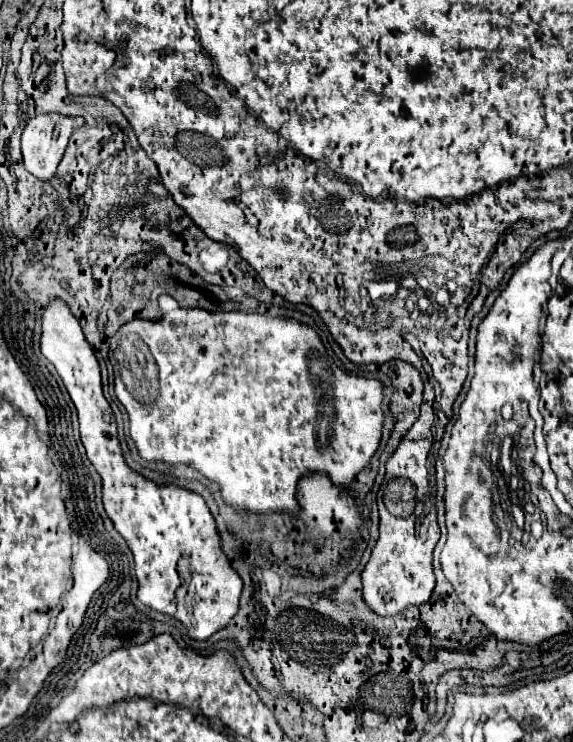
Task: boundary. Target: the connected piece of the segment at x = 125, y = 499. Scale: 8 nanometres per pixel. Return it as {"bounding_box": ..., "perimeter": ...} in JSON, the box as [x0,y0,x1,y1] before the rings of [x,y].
{"bounding_box":[40,299,242,639],"perimeter":[[[54,299],[44,311],[40,345],[42,355],[56,367],[78,409],[80,437],[86,455],[104,483],[104,509],[134,553],[140,583],[138,599],[160,613],[180,619],[192,639],[208,639],[214,631],[224,629],[236,615],[242,593],[242,579],[222,551],[216,521],[208,505],[190,489],[156,485],[126,465],[114,413],[102,395],[100,365],[80,331],[78,319],[74,319],[60,299]]]}

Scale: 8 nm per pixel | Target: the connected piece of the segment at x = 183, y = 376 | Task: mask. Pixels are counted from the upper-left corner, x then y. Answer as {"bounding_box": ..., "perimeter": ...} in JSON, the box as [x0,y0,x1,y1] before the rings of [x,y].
{"bounding_box":[114,295,382,513],"perimeter":[[[170,295],[160,297],[160,309],[164,313],[160,321],[138,319],[138,337],[144,339],[144,343],[148,345],[148,349],[154,355],[156,365],[158,365],[158,395],[156,395],[156,399],[152,403],[140,403],[134,395],[128,393],[128,389],[124,385],[114,387],[118,401],[128,411],[130,437],[134,439],[140,457],[144,457],[146,461],[166,461],[170,465],[184,463],[184,465],[198,469],[204,477],[208,477],[220,485],[224,501],[228,501],[236,509],[252,511],[252,513],[262,513],[262,511],[298,513],[296,483],[300,481],[302,475],[324,471],[330,477],[336,477],[338,487],[348,487],[354,481],[354,477],[366,467],[366,463],[378,449],[380,433],[382,433],[382,383],[376,379],[366,379],[366,377],[348,375],[348,373],[340,371],[334,365],[334,361],[326,355],[326,349],[324,349],[320,337],[314,333],[314,329],[300,325],[298,321],[292,321],[292,319],[272,319],[272,317],[264,317],[264,315],[246,315],[246,313],[238,313],[238,311],[208,313],[204,309],[184,309]]]}

